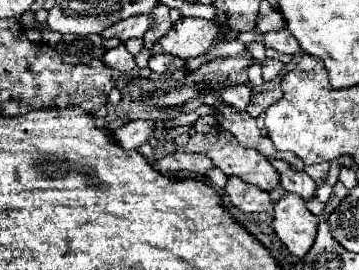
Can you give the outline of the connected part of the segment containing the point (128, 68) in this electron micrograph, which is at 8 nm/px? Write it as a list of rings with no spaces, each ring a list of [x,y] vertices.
[[[119,44],[117,48],[107,50],[107,54],[103,56],[103,62],[105,62],[107,66],[119,70],[119,72],[129,74],[129,76],[137,76],[137,74],[139,74],[139,68],[137,68],[137,64],[135,64],[133,54],[129,54],[123,44]]]

